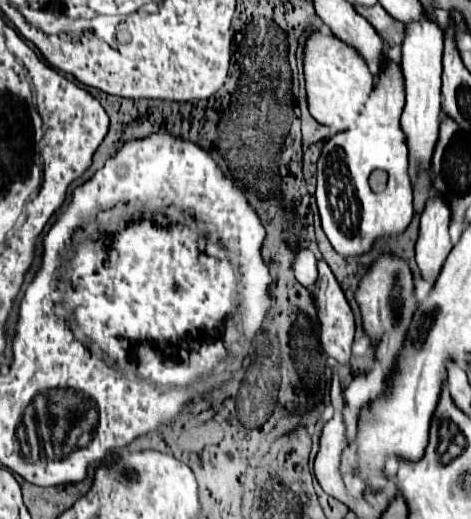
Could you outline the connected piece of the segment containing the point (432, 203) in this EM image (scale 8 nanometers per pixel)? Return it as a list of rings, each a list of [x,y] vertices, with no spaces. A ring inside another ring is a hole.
[[[432,193],[422,213],[420,237],[416,241],[416,263],[424,281],[428,281],[430,285],[434,285],[452,249],[448,237],[448,225],[450,225],[448,205],[440,195]]]

